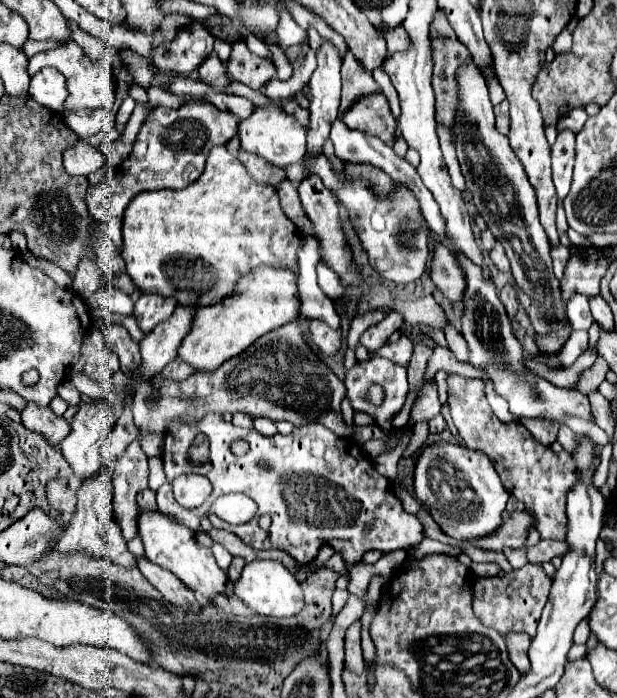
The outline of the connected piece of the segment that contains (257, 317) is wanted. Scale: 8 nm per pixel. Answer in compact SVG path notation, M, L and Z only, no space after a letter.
M257 266L241 276L233 294L225 300L197 310L193 328L179 346L179 358L199 372L213 372L225 360L247 350L263 334L297 320L301 308L297 274L289 268Z

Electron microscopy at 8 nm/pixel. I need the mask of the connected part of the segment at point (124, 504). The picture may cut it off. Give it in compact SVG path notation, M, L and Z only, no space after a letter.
M139 440L131 442L125 452L119 456L117 466L113 468L113 486L115 486L115 518L123 530L123 538L131 540L139 536L137 520L139 506L135 502L137 494L147 488L147 456L143 454Z

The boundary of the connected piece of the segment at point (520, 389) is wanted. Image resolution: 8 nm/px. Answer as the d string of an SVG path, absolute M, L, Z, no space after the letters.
M457 256L457 258L459 258L459 264L461 264L461 268L465 270L465 276L467 276L467 290L465 290L465 300L463 300L465 302L463 338L467 340L469 352L471 352L469 364L473 364L475 368L483 368L485 380L491 380L493 386L495 386L495 392L501 394L509 402L509 410L511 410L513 416L521 416L521 418L551 416L557 422L563 422L567 416L579 416L579 418L585 418L585 420L593 422L595 418L591 414L591 406L589 406L587 396L583 396L577 390L557 388L551 382L547 382L545 378L539 378L533 372L523 368L523 348L517 342L517 338L513 336L513 332L511 332L511 320L507 318L507 312L505 312L505 308L503 308L503 304L499 300L499 292L497 292L495 284L485 284L485 280L481 280L481 268L473 268L473 264L469 264L469 260L461 260L461 256Z

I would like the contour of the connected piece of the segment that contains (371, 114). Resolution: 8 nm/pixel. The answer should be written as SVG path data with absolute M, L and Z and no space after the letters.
M381 92L377 96L365 96L365 100L353 104L353 110L345 112L343 122L351 130L377 136L385 144L391 144L397 138L397 120L393 118L387 98Z

